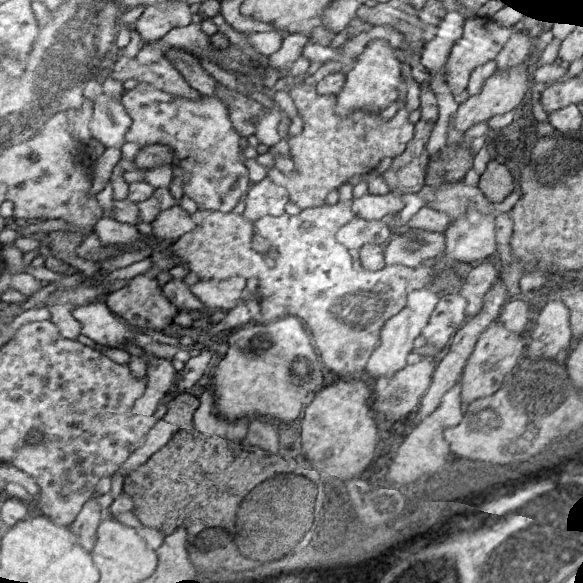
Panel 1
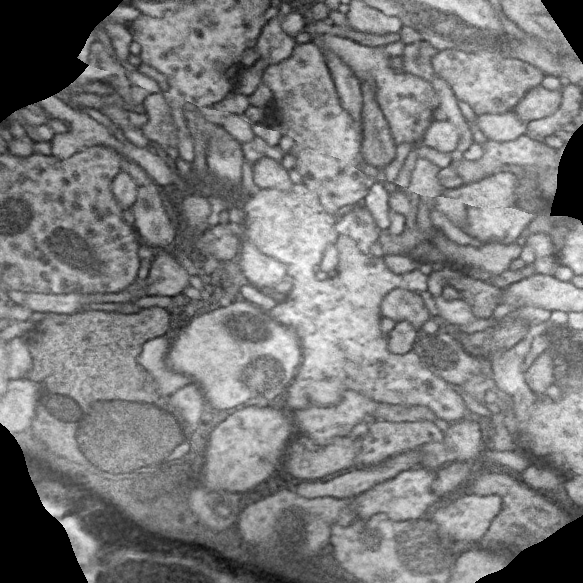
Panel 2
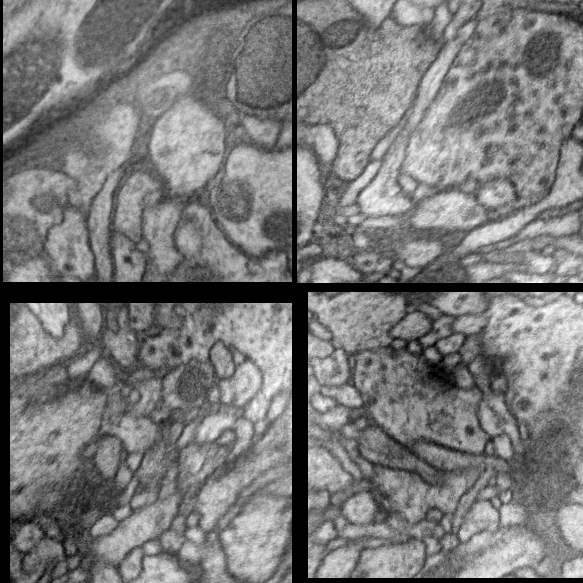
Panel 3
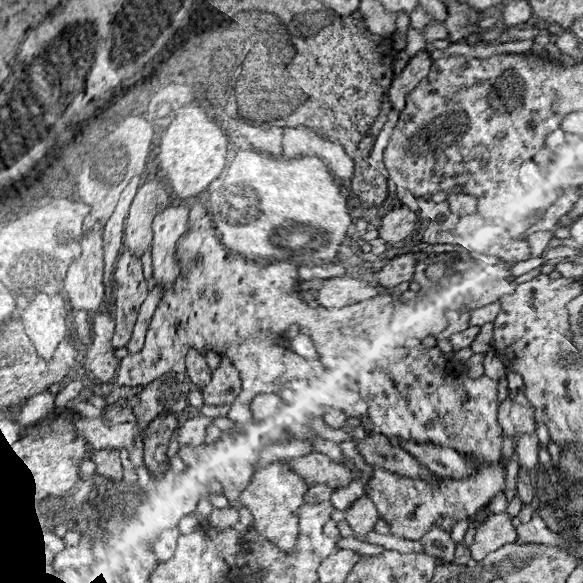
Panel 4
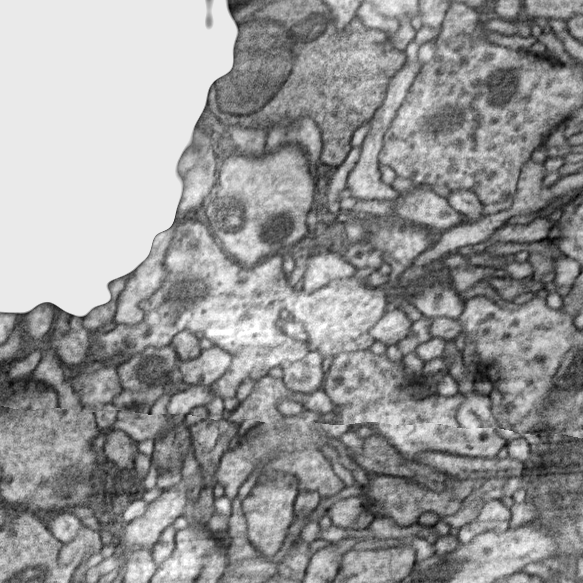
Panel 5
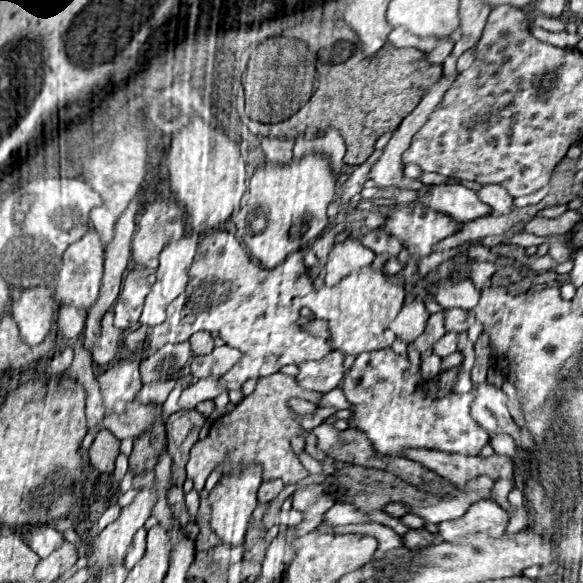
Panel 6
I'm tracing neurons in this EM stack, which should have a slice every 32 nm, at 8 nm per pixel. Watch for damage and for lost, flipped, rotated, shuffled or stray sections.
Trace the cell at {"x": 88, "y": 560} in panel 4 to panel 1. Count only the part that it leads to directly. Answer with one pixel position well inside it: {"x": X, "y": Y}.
{"x": 570, "y": 88}

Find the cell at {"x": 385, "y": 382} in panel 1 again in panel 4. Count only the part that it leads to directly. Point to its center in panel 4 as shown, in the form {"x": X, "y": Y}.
{"x": 149, "y": 200}

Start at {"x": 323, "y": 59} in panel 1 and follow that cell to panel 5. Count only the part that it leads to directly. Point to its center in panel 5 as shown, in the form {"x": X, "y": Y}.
{"x": 333, "y": 534}

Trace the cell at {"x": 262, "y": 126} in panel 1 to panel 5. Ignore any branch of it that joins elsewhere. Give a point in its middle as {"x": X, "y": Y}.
{"x": 351, "y": 439}

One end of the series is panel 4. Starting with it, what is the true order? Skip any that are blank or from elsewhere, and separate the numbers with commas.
4, 2, 3, 5, 6, 1

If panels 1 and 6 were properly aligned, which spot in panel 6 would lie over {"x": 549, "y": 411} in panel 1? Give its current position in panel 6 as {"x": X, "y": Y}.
{"x": 9, "y": 242}

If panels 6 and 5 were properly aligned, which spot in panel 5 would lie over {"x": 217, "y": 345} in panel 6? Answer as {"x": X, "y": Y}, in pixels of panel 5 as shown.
{"x": 205, "y": 348}

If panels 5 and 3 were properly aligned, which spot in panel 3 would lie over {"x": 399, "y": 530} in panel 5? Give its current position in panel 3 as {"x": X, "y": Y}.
{"x": 410, "y": 526}

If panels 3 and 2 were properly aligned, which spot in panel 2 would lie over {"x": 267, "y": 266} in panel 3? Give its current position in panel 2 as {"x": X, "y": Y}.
{"x": 297, "y": 317}

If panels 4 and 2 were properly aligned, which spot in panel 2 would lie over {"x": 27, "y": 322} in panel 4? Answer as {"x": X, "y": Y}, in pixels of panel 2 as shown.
{"x": 475, "y": 534}

